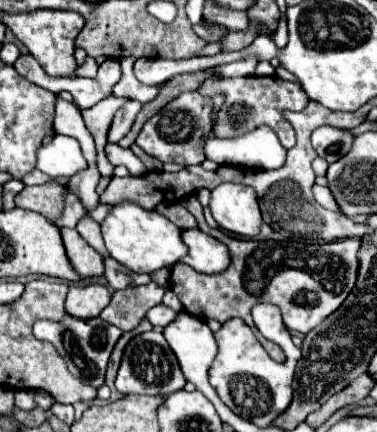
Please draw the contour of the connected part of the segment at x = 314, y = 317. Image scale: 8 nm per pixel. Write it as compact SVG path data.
M195 196L183 198L181 204L197 218L199 228L203 232L207 232L209 236L215 236L217 240L221 240L223 244L227 244L229 254L231 254L231 266L221 272L221 274L213 274L213 276L205 276L201 272L196 272L188 265L178 262L171 270L171 290L177 294L177 298L183 304L183 310L187 314L195 314L197 318L203 320L219 320L225 322L229 318L243 318L255 332L255 324L251 320L251 308L255 304L267 302L267 304L275 304L281 314L283 314L283 322L289 330L297 330L297 332L309 332L313 330L313 326L319 326L329 314L333 314L343 300L347 298L347 294L353 290L355 286L355 278L357 278L357 252L361 246L359 238L349 238L349 240L341 240L341 242L307 242L307 240L245 240L245 238L231 238L229 234L225 234L223 230L215 230L209 228L209 224L203 218L203 208L199 204L199 200Z

